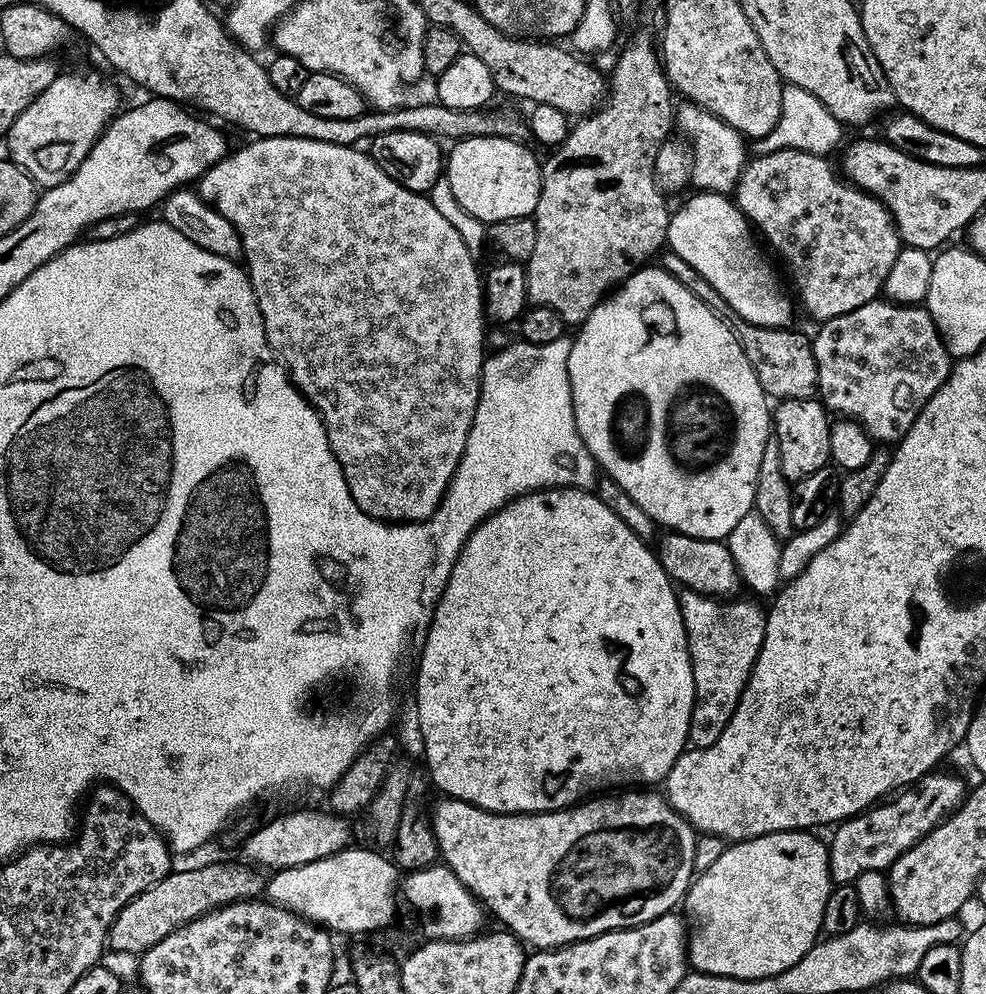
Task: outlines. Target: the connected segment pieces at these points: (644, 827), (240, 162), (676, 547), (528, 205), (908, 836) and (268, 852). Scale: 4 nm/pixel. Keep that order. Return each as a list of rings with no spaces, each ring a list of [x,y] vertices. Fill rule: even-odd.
[[[624,790],[619,794],[600,794],[595,798],[585,799],[571,808],[560,808],[557,812],[518,812],[515,814],[487,812],[465,800],[440,798],[436,805],[431,805],[430,819],[432,832],[436,835],[436,841],[440,847],[442,863],[467,886],[469,892],[491,915],[493,912],[504,923],[501,925],[507,931],[525,945],[533,944],[531,947],[536,950],[560,948],[564,944],[573,944],[575,940],[594,938],[598,934],[606,934],[619,928],[633,928],[650,922],[662,914],[673,911],[683,901],[694,879],[694,850],[698,833],[683,816],[679,816],[668,805],[667,799],[656,790]]]
[[[261,136],[251,141],[245,148],[229,151],[228,155],[221,158],[214,166],[210,166],[210,170],[206,170],[198,181],[198,191],[200,197],[204,199],[204,203],[208,204],[214,210],[218,210],[218,214],[222,214],[222,218],[226,218],[226,222],[230,222],[230,226],[234,226],[234,230],[238,230],[240,241],[244,247],[243,263],[246,265],[248,280],[252,283],[252,289],[256,295],[258,302],[258,310],[262,314],[262,322],[266,330],[266,338],[268,345],[272,347],[272,352],[276,359],[284,365],[289,380],[300,394],[304,396],[316,413],[319,414],[321,422],[324,423],[324,429],[328,435],[330,442],[330,450],[334,450],[334,458],[338,458],[338,462],[342,466],[342,474],[346,478],[346,486],[350,486],[350,494],[354,498],[354,502],[358,502],[360,509],[367,516],[373,516],[376,520],[387,520],[389,522],[423,522],[429,516],[436,513],[436,508],[444,498],[444,493],[448,490],[448,482],[452,479],[456,472],[456,467],[460,465],[462,454],[466,450],[466,442],[468,435],[472,429],[474,422],[474,414],[478,410],[478,398],[480,397],[480,372],[484,368],[486,359],[486,317],[484,315],[484,290],[482,287],[481,269],[476,269],[478,264],[477,257],[470,254],[466,244],[458,234],[458,230],[454,230],[446,219],[434,210],[429,197],[419,192],[411,192],[406,190],[406,186],[398,186],[398,182],[394,178],[390,178],[385,172],[372,161],[371,155],[367,151],[359,152],[361,149],[356,146],[347,144],[331,144],[330,142],[318,142],[310,138],[298,138],[297,136]]]
[[[665,531],[659,537],[658,555],[660,564],[673,582],[684,583],[690,592],[700,592],[704,596],[732,598],[742,588],[742,568],[736,565],[732,552],[724,540],[699,540],[681,532]],[[664,535],[664,537],[662,537]]]
[[[497,136],[455,141],[446,156],[446,177],[458,203],[466,214],[480,219],[485,226],[499,220],[532,216],[540,197],[540,165],[527,143]]]
[[[933,770],[914,786],[905,787],[897,795],[901,795],[897,800],[877,803],[831,829],[832,840],[827,841],[827,846],[833,885],[855,884],[858,874],[866,874],[866,870],[884,872],[891,868],[899,856],[910,850],[910,846],[930,834],[930,830],[942,823],[949,812],[956,811],[963,804],[966,795],[963,782],[940,771]]]
[[[304,808],[301,812],[288,812],[285,816],[276,816],[269,824],[261,826],[257,832],[252,832],[240,844],[239,859],[243,863],[255,866],[260,870],[279,870],[282,868],[293,868],[302,866],[306,862],[318,862],[318,858],[326,858],[335,852],[341,852],[343,848],[349,847],[352,836],[352,828],[347,819],[339,814],[333,814],[331,811],[311,812]]]

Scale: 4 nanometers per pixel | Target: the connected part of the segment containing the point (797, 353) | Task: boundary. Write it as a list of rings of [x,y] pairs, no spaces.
[[[671,250],[665,251],[659,257],[658,264],[665,272],[678,278],[678,282],[682,282],[682,286],[686,286],[719,320],[723,320],[732,329],[733,334],[736,335],[736,341],[742,346],[758,382],[762,386],[765,396],[779,402],[794,398],[811,400],[817,395],[820,387],[818,362],[814,358],[814,346],[812,345],[812,336],[809,333],[795,332],[792,326],[767,328],[766,326],[752,325],[749,321],[743,320],[727,304],[725,298],[722,298],[722,295],[710,286],[702,274],[694,270],[690,263]]]

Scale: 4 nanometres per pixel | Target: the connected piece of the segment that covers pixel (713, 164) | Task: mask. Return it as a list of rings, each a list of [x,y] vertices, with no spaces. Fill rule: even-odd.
[[[683,101],[681,105],[675,111],[674,120],[677,129],[681,129],[690,138],[692,184],[701,191],[731,193],[748,161],[745,137],[736,128],[718,119],[695,101]]]

